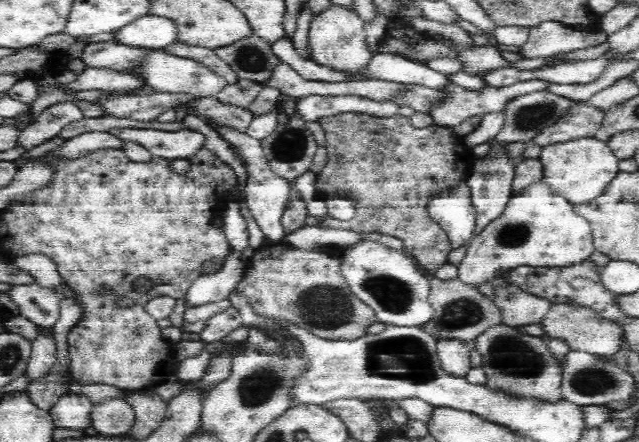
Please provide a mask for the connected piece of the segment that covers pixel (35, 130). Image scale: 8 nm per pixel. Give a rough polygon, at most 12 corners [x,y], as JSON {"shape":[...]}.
{"shape":[[68,101],[51,105],[33,127],[20,131],[17,147],[29,149],[55,138],[84,118]]}

